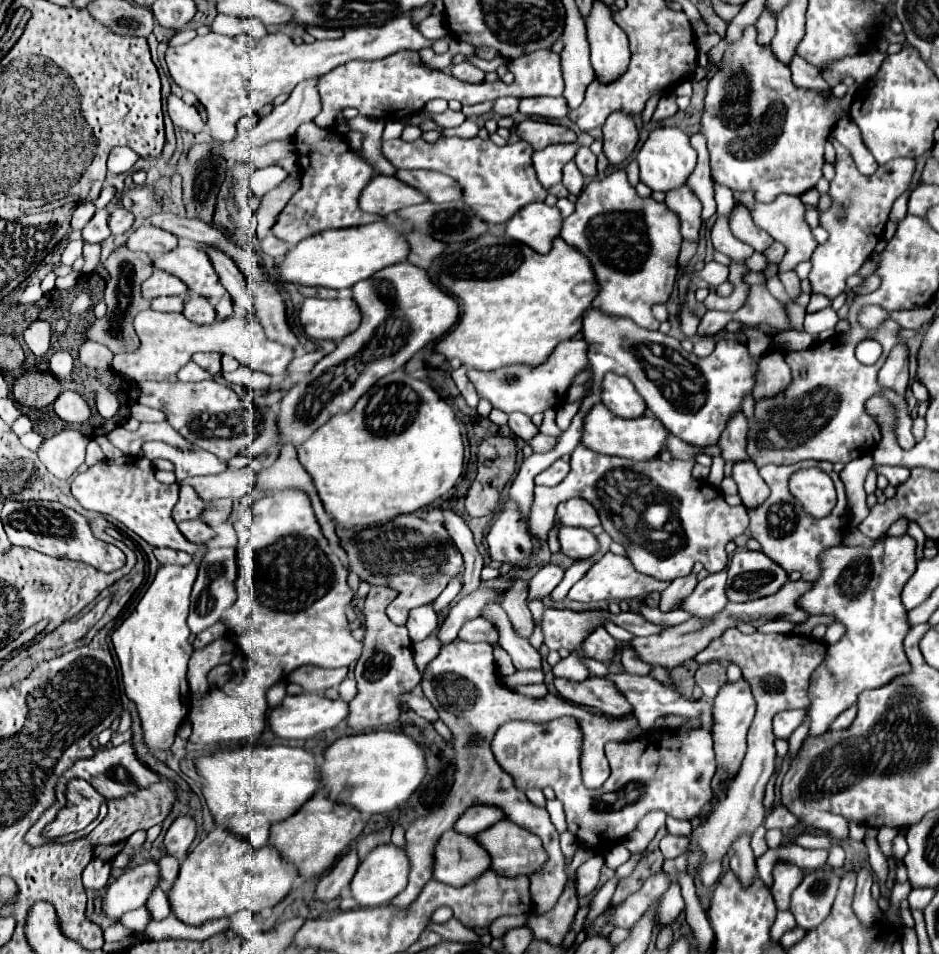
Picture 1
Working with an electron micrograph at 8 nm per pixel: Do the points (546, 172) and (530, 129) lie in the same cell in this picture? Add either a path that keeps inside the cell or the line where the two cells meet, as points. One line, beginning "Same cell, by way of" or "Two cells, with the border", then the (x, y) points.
Two cells, with the border (534, 151), (544, 149), (549, 145), (577, 142)

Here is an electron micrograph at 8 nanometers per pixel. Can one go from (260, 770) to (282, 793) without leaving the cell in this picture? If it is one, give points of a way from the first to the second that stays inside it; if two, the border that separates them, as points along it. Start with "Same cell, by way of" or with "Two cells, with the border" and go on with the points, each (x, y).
Same cell, by way of (271, 782)

